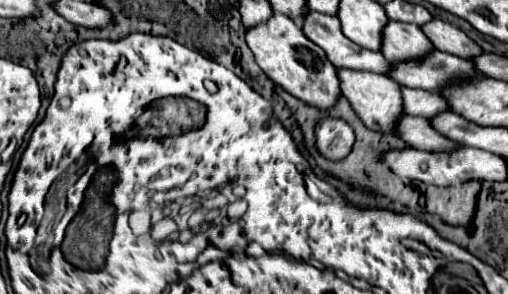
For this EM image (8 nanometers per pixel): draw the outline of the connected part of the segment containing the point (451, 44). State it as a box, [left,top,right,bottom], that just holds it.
[422,18,484,60]

